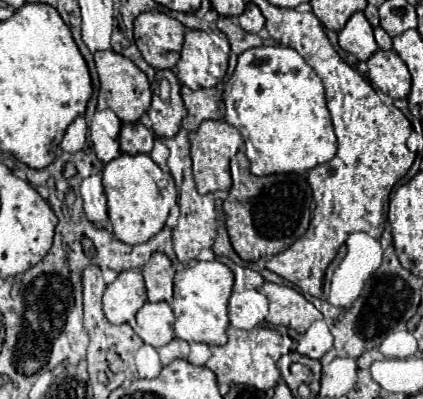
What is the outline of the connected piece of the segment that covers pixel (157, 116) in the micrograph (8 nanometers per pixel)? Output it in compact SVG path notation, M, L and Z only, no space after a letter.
M170 69L160 71L158 75L170 83L172 101L170 101L170 105L162 103L162 99L158 97L158 89L156 89L154 97L152 97L152 105L148 109L148 115L150 115L156 137L174 137L180 131L182 119L186 115L186 109L184 109L184 103L180 97L180 83Z

